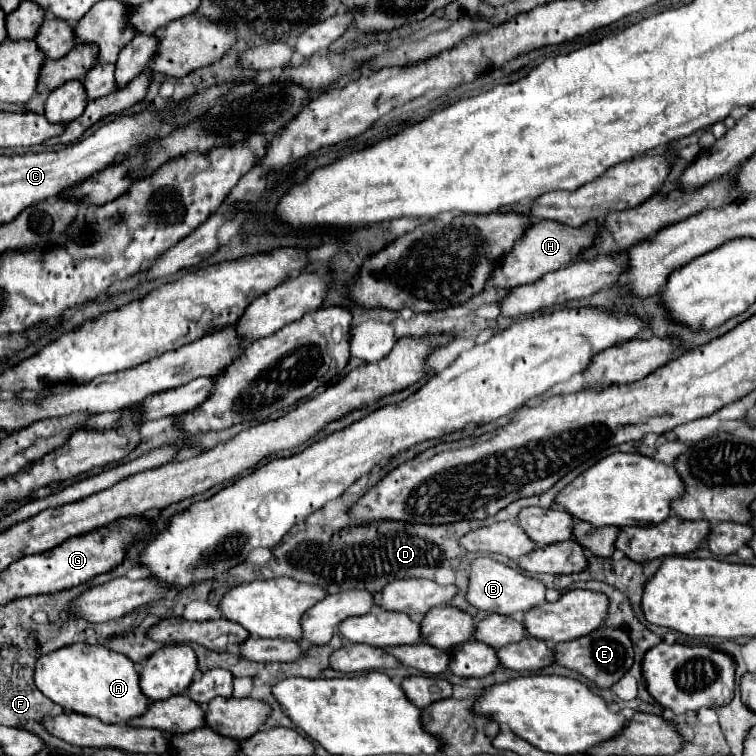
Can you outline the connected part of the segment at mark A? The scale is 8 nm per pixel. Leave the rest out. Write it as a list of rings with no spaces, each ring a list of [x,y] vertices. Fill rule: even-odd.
[[[77,643],[41,655],[35,663],[33,679],[37,689],[53,703],[73,713],[97,717],[103,723],[125,723],[127,719],[147,711],[149,703],[149,699],[139,689],[135,663],[129,657],[109,651],[103,645]]]

